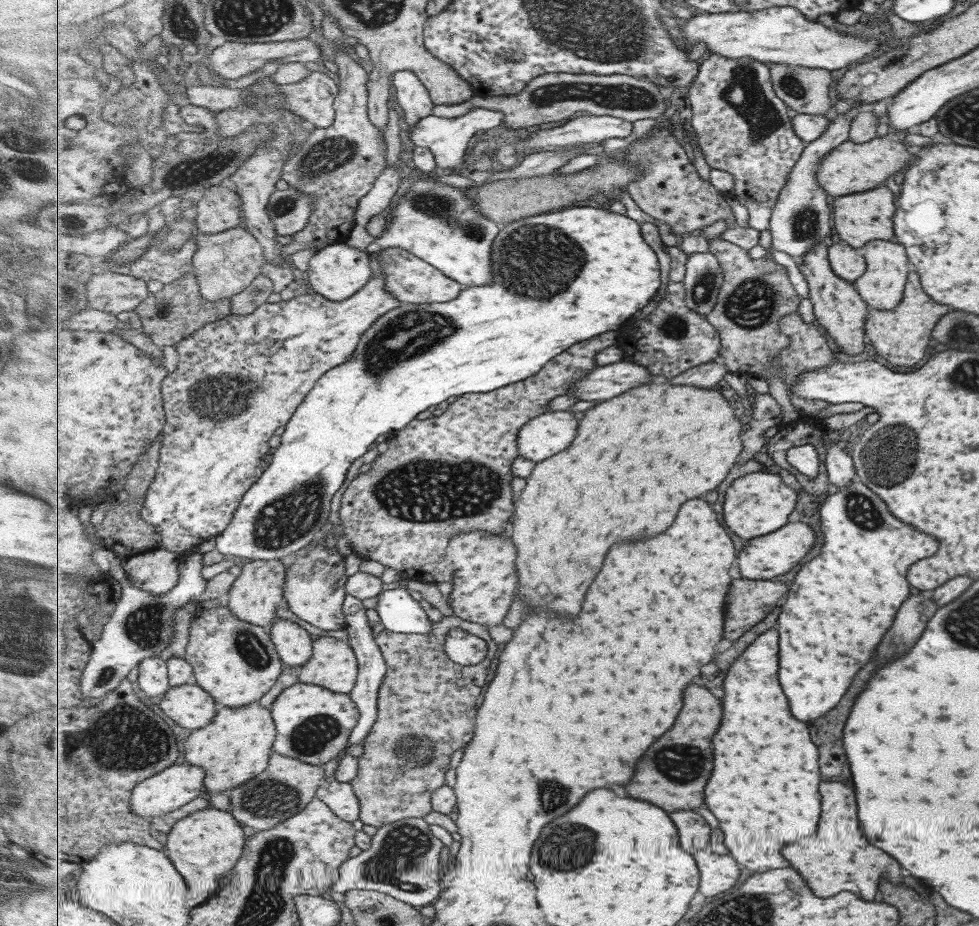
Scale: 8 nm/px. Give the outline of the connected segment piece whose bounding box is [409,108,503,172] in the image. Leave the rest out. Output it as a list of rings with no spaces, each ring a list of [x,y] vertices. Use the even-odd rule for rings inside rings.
[[[473,108],[465,116],[459,118],[443,118],[435,114],[423,117],[417,122],[416,128],[409,133],[409,139],[415,146],[429,148],[437,160],[438,172],[448,172],[449,169],[457,168],[465,162],[465,156],[468,154],[469,140],[473,138],[475,132],[482,130],[484,132],[500,129],[503,114],[499,110],[487,108]]]

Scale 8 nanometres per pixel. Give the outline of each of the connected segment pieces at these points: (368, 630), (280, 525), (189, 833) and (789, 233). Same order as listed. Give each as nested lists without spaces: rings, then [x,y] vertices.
[[[348,594],[344,602],[344,613],[346,614],[346,632],[348,633],[348,642],[354,647],[355,654],[358,655],[360,664],[360,673],[355,688],[350,692],[351,698],[360,710],[359,724],[355,726],[354,732],[351,733],[349,746],[353,744],[365,744],[367,736],[372,733],[373,725],[377,722],[379,690],[383,686],[387,676],[387,661],[381,652],[380,646],[376,641],[376,635],[373,634],[373,627],[367,618],[367,606],[361,599]]]
[[[571,207],[511,222],[511,224],[502,226],[499,236],[495,239],[493,259],[495,278],[493,278],[491,284],[487,286],[465,286],[463,292],[454,301],[448,303],[418,305],[403,302],[399,308],[395,308],[379,318],[375,325],[370,330],[367,330],[351,361],[331,368],[329,372],[323,374],[317,380],[315,388],[305,396],[303,403],[295,410],[293,418],[285,424],[284,431],[280,435],[280,444],[272,451],[267,470],[263,471],[263,477],[247,491],[247,498],[243,498],[243,506],[239,506],[233,512],[231,525],[227,526],[225,531],[215,537],[215,548],[221,554],[229,558],[240,556],[244,560],[282,559],[288,561],[297,550],[305,549],[311,545],[311,542],[323,537],[321,530],[329,522],[333,496],[341,490],[343,482],[347,480],[347,473],[351,469],[353,462],[373,449],[382,434],[395,434],[401,429],[405,429],[421,412],[429,410],[431,406],[437,406],[437,404],[445,402],[451,396],[489,393],[503,389],[505,386],[525,381],[526,378],[537,376],[539,370],[546,368],[556,357],[566,353],[567,349],[571,349],[581,342],[591,341],[601,336],[601,334],[619,330],[621,326],[625,325],[625,322],[628,322],[635,314],[643,310],[653,300],[657,290],[661,288],[659,258],[657,258],[657,252],[645,242],[643,232],[641,232],[641,223],[629,218],[629,216],[617,214],[609,209]]]
[[[206,809],[177,822],[169,836],[164,837],[164,850],[186,879],[192,892],[205,897],[215,894],[222,883],[223,874],[232,873],[246,849],[245,834],[231,811]]]
[[[853,102],[851,108],[844,114],[829,114],[829,124],[827,129],[815,138],[815,142],[808,144],[803,151],[795,169],[791,171],[791,178],[787,181],[786,188],[783,188],[778,198],[778,204],[774,208],[771,218],[770,231],[772,232],[772,247],[776,250],[786,252],[794,259],[803,257],[809,250],[815,248],[815,244],[823,242],[825,236],[829,234],[829,218],[831,210],[827,204],[827,193],[825,189],[817,183],[815,172],[817,164],[821,158],[831,152],[835,146],[848,140],[848,129],[852,118],[863,109],[861,102]]]

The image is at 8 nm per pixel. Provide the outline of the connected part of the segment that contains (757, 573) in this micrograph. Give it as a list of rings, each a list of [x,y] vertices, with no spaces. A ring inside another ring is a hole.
[[[805,522],[789,523],[777,532],[753,538],[745,546],[745,550],[739,554],[741,574],[745,574],[745,578],[753,578],[753,580],[759,581],[783,576],[783,574],[791,572],[795,566],[799,566],[809,556],[809,552],[815,548],[815,542],[817,542],[815,528],[805,524]]]

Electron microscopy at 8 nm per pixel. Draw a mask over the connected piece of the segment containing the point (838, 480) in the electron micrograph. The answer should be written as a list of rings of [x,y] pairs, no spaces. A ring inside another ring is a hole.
[[[823,444],[825,445],[825,472],[831,484],[837,488],[847,486],[856,474],[853,468],[852,459],[842,449],[837,447],[836,444]]]

